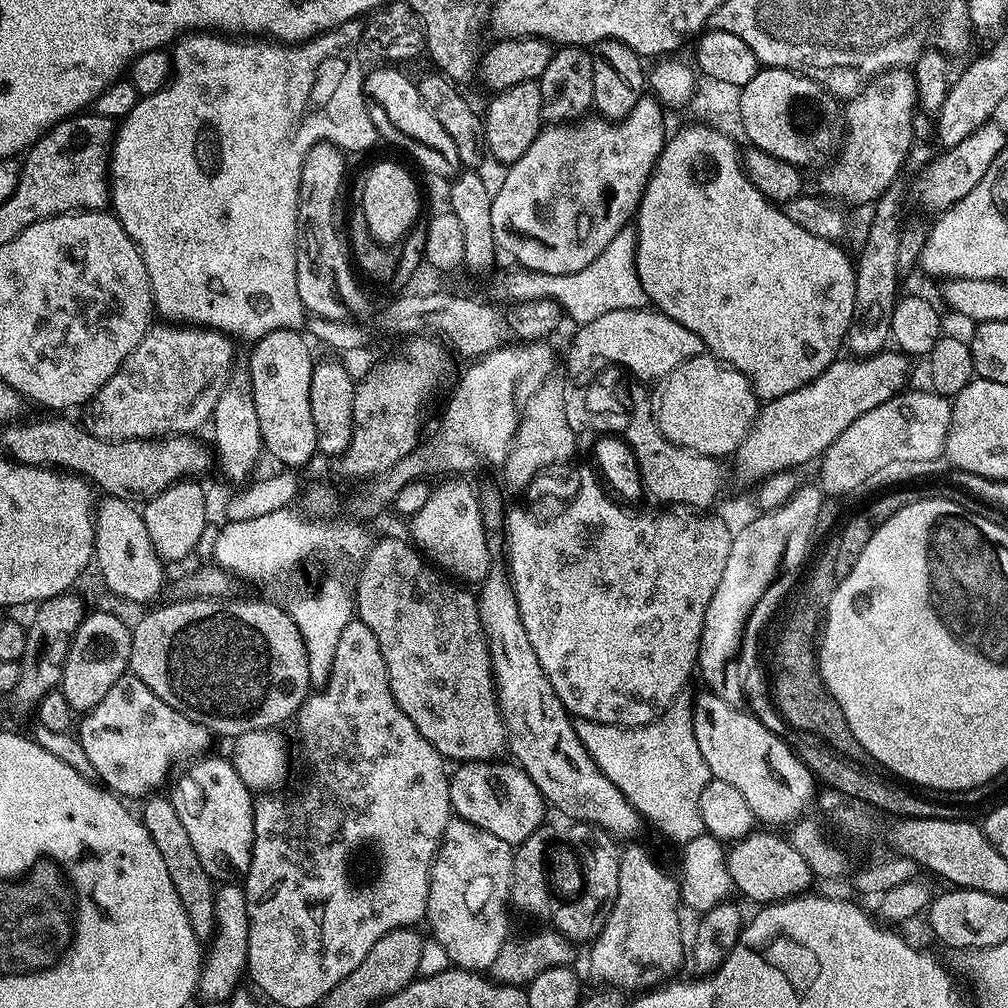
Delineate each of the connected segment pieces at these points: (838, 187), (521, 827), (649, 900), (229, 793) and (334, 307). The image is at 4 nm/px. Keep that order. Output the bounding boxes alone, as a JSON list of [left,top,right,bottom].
[[823,70,916,206],[448,760,546,846],[588,844,686,994],[170,754,254,882],[296,142,368,321]]

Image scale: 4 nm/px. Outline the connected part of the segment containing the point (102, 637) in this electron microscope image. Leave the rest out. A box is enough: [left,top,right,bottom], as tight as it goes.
[59,611,132,714]

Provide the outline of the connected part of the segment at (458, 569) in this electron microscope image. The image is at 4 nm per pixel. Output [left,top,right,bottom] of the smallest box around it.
[409,478,491,583]

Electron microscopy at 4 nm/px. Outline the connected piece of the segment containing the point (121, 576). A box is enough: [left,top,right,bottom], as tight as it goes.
[94,495,165,604]

